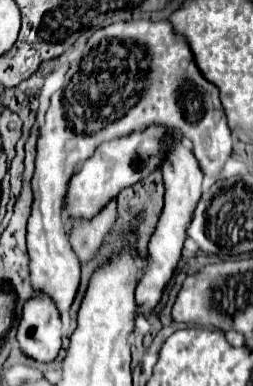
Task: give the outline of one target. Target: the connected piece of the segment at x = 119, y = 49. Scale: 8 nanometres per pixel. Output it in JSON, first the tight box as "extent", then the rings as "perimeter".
{"extent":[28,19,232,313],"perimeter":[[[140,19],[140,21],[112,23],[96,31],[84,45],[82,53],[74,59],[70,71],[66,73],[64,85],[50,99],[50,107],[46,111],[46,123],[40,129],[40,139],[38,139],[36,171],[32,177],[34,205],[32,205],[32,215],[28,219],[30,275],[32,275],[34,291],[50,295],[58,305],[60,313],[70,309],[80,283],[80,263],[78,257],[74,255],[74,249],[70,247],[64,229],[64,217],[62,217],[66,185],[74,175],[74,171],[78,171],[78,167],[94,155],[100,143],[124,137],[134,131],[142,131],[152,123],[178,127],[178,131],[182,131],[182,137],[192,143],[192,151],[200,161],[200,169],[206,175],[218,175],[220,167],[226,163],[226,159],[232,153],[230,127],[226,123],[226,113],[222,111],[220,91],[218,87],[214,87],[210,81],[202,77],[194,61],[188,39],[176,33],[170,21]]]}

